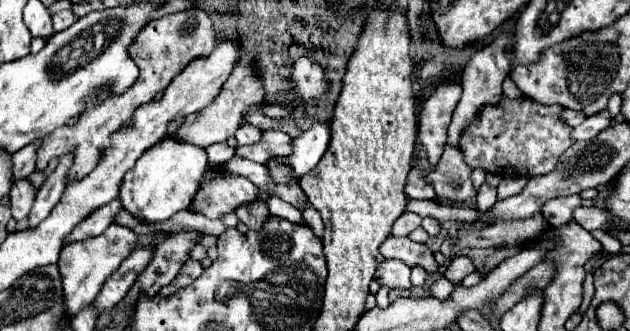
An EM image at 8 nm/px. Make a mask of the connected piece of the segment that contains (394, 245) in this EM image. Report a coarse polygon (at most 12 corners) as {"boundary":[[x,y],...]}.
{"boundary":[[390,237],[380,247],[385,258],[408,267],[436,271],[436,259],[424,243]]}

